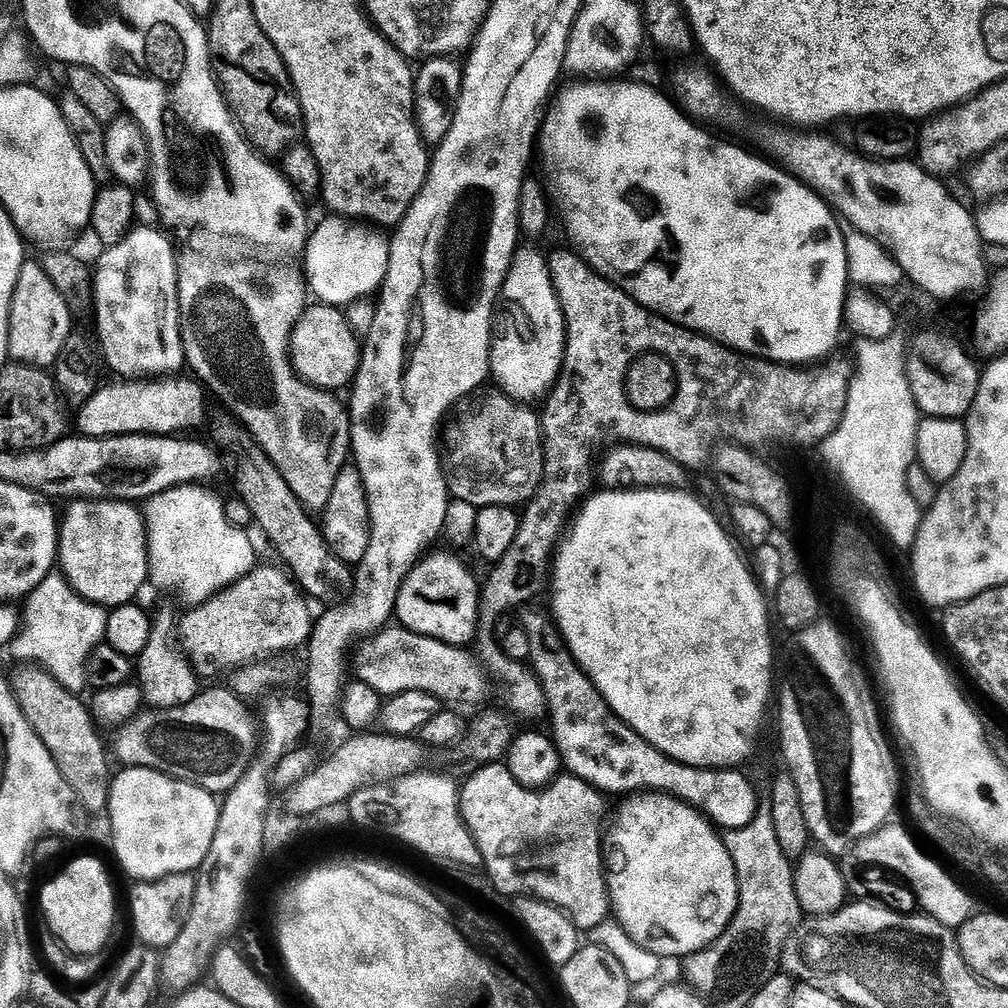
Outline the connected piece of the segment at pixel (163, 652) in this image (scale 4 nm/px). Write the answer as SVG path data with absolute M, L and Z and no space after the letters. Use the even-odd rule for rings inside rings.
M168 606L155 613L150 642L138 657L138 680L144 685L147 699L153 708L173 708L193 700L202 691L202 680L178 643L178 614ZM140 676L140 677L139 677ZM201 683L201 684L200 684Z

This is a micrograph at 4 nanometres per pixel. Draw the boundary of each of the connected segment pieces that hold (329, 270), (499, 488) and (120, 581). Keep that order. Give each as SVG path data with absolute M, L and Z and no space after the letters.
M328 216L314 234L309 235L306 245L304 278L314 297L321 304L347 308L349 305L373 297L384 285L389 272L389 246L385 233L369 225L353 222L345 217Z
M499 390L481 391L479 394L473 395L471 399L463 405L464 413L461 414L460 420L456 420L452 425L447 425L446 431L442 436L442 444L446 449L446 475L448 477L448 491L453 497L456 496L464 504L473 504L473 509L479 510L484 507L490 506L502 506L515 509L517 506L527 505L528 501L536 495L537 490L541 488L541 485L545 482L546 473L546 445L544 442L544 425L541 417L538 415L535 407L529 406L527 403L519 400L513 400L511 396L507 396L506 393Z
M76 498L71 501L65 512L62 512L60 525L60 551L58 568L70 587L91 604L111 610L131 604L136 595L149 583L148 572L148 537L149 525L146 516L139 512L137 505L111 498Z

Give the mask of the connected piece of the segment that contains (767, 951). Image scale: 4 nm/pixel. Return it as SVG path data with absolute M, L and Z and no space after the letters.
M769 800L757 803L755 818L746 827L729 829L724 836L724 845L731 854L735 863L736 877L738 878L738 906L734 918L728 928L718 937L710 951L716 959L716 970L720 978L732 980L748 980L750 989L760 988L765 981L771 979L781 971L780 956L784 953L786 942L800 925L802 913L798 894L794 886L794 864L789 853L782 850L772 816L772 804Z

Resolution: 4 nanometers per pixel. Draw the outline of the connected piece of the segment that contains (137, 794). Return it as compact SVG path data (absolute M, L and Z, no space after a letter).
M121 767L111 777L109 790L108 819L111 821L110 840L116 851L116 860L120 868L136 882L161 880L183 872L195 873L200 863L208 860L211 843L214 842L220 820L221 805L213 793L207 792L185 780L175 780L172 776L163 776L152 768Z

